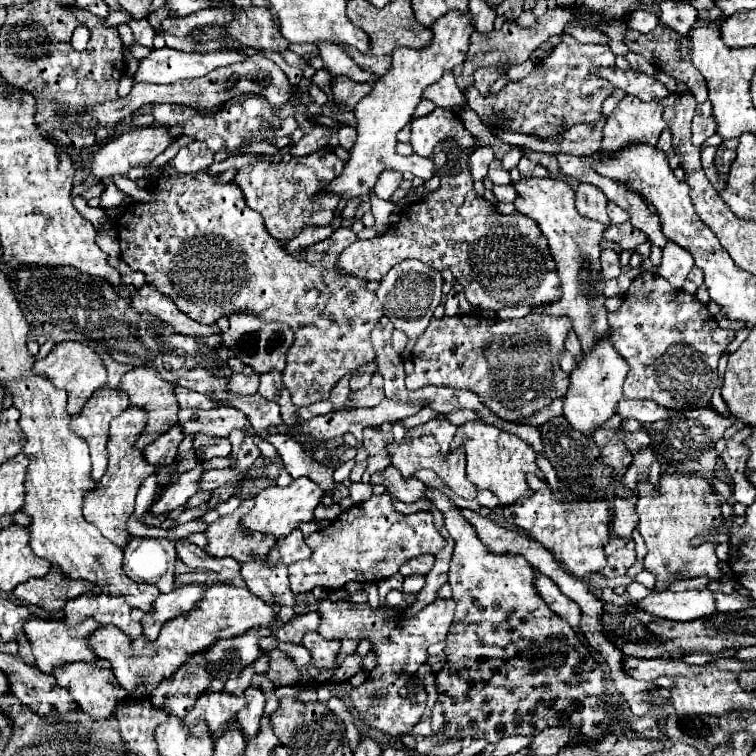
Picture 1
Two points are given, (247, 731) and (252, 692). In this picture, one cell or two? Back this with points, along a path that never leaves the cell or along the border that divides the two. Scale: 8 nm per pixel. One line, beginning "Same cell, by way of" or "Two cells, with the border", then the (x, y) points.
Same cell, by way of (252, 713)

